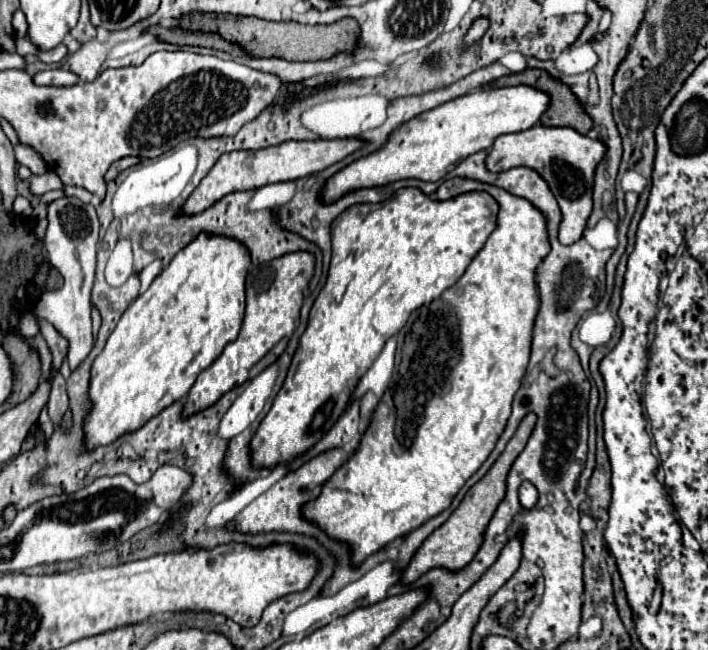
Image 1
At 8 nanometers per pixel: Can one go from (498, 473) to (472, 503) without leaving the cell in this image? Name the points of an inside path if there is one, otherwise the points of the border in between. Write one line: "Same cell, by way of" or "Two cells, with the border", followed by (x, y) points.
Same cell, by way of (486, 491)

